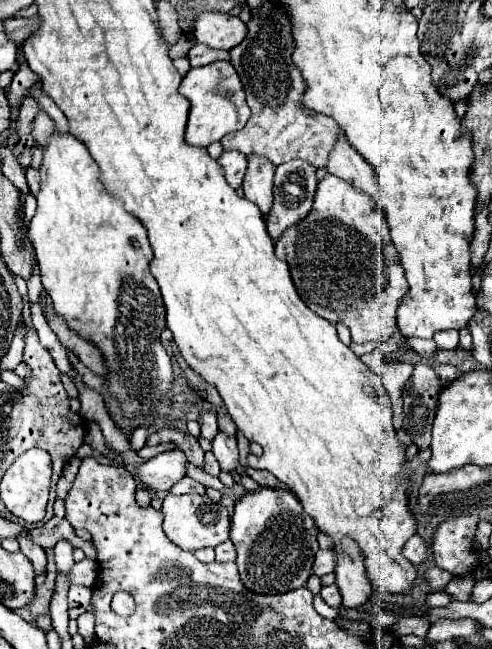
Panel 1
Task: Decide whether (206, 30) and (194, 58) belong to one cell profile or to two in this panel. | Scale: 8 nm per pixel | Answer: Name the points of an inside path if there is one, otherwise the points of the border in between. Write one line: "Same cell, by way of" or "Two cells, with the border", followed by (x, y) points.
Two cells, with the border (195, 42), (205, 44), (205, 46), (210, 46), (214, 49), (228, 51)

